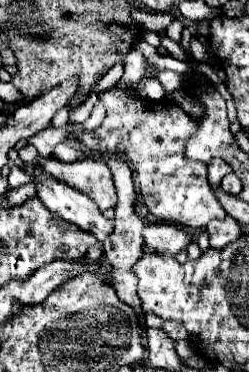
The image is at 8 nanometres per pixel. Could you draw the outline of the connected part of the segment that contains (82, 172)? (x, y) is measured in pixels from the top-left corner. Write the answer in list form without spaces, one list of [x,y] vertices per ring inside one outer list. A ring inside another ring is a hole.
[[[50,157],[42,165],[48,175],[64,179],[64,183],[74,187],[76,191],[92,197],[100,211],[116,207],[116,189],[114,189],[112,175],[110,175],[110,169],[106,167],[106,163],[88,159],[88,161],[66,165],[66,163]]]

